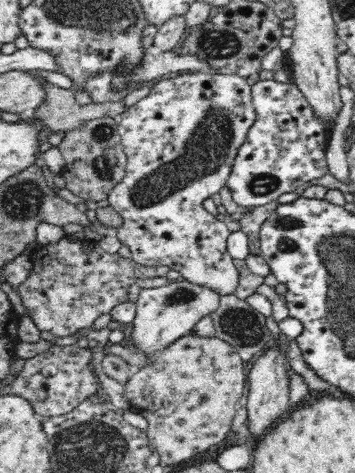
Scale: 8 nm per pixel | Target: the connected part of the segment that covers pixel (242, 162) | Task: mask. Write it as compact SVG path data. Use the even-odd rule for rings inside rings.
M257 79L251 87L251 99L258 116L239 147L226 181L240 208L265 205L328 172L325 125L314 116L314 110L295 84Z

